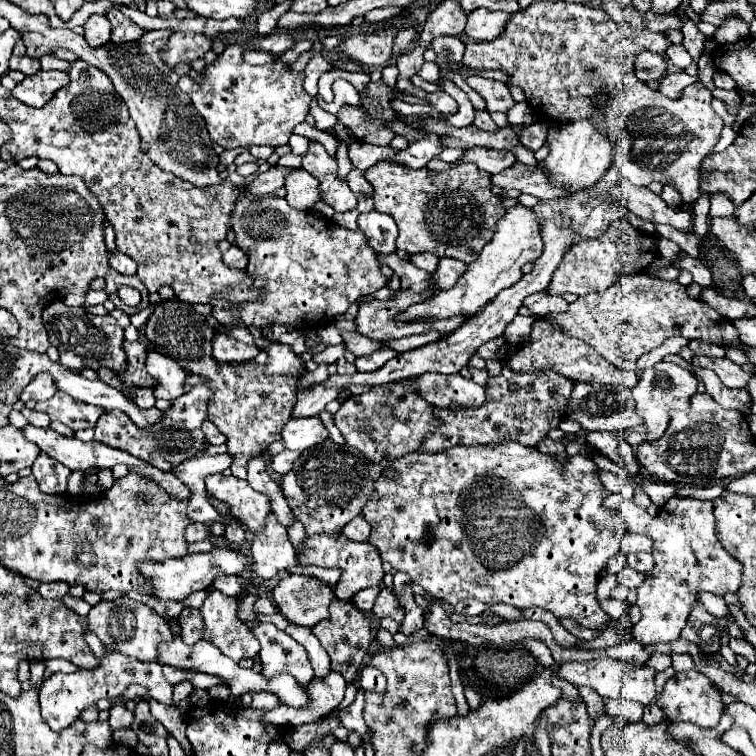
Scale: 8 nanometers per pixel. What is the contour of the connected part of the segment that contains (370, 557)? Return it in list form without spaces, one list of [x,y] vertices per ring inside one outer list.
[[[327,535],[307,537],[301,543],[301,551],[297,551],[295,555],[297,555],[297,561],[303,563],[303,567],[317,565],[317,567],[339,569],[341,577],[335,585],[335,597],[341,601],[349,601],[355,595],[355,591],[361,591],[367,587],[379,587],[383,581],[383,575],[385,575],[383,567],[381,567],[379,551],[371,543],[355,543],[355,541],[349,541],[345,535],[339,535],[339,537],[327,537]]]

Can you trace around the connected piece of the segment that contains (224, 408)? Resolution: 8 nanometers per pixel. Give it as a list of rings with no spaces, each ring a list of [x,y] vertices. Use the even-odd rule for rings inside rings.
[[[175,297],[155,305],[155,309],[153,309],[153,313],[147,319],[147,325],[143,329],[143,335],[153,345],[153,351],[175,359],[187,373],[195,373],[195,375],[201,375],[201,377],[207,379],[207,387],[213,391],[213,397],[211,397],[209,407],[207,407],[207,419],[211,423],[215,423],[227,435],[227,449],[229,449],[227,453],[235,457],[235,461],[231,465],[231,471],[237,479],[241,479],[241,473],[243,473],[243,479],[245,479],[247,477],[247,471],[245,471],[247,461],[251,457],[261,455],[273,441],[281,441],[281,431],[287,425],[287,421],[291,417],[291,411],[297,403],[293,399],[297,379],[289,379],[289,377],[283,377],[283,375],[271,377],[271,375],[265,373],[265,367],[257,365],[255,361],[243,361],[243,363],[219,363],[219,361],[215,361],[213,353],[211,353],[213,327],[207,325],[207,317],[199,315],[191,307],[191,303],[185,303],[185,301],[175,299]]]

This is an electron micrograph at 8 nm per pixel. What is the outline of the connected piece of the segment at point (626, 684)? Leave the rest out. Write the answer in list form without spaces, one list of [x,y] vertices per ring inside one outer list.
[[[599,657],[599,659],[583,661],[583,663],[565,663],[565,665],[559,665],[557,675],[567,679],[573,685],[591,687],[603,699],[631,699],[631,701],[637,701],[637,703],[647,707],[657,697],[657,691],[655,691],[655,675],[657,675],[657,671],[647,667],[647,665],[639,667],[639,665],[633,665],[633,663],[623,661],[623,659]]]

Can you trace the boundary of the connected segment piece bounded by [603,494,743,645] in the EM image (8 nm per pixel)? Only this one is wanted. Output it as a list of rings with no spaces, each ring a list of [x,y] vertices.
[[[611,494],[603,504],[623,515],[623,521],[627,523],[627,529],[631,533],[641,533],[653,539],[655,567],[647,573],[645,583],[637,589],[637,605],[643,615],[641,621],[633,627],[635,641],[643,645],[671,643],[679,639],[689,611],[697,603],[697,593],[707,591],[723,597],[725,593],[735,593],[739,589],[743,567],[717,541],[711,501],[697,501],[693,497],[671,497],[655,517],[637,507],[633,501],[623,499],[620,494]]]

